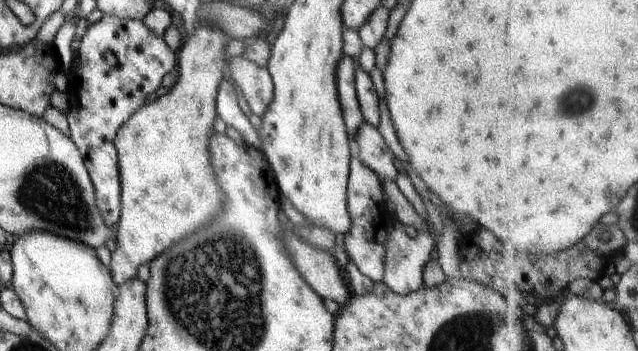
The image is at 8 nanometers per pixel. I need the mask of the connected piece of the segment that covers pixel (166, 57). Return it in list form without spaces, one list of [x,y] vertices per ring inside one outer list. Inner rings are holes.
[[[104,16],[90,27],[81,40],[80,49],[75,51],[72,70],[69,74],[70,88],[66,92],[70,99],[69,113],[66,119],[70,124],[69,139],[83,156],[86,170],[95,190],[95,203],[101,219],[108,229],[114,230],[121,215],[121,184],[115,138],[120,127],[140,110],[148,95],[161,87],[165,75],[174,74],[177,55],[162,38],[155,37],[139,20],[120,20]]]

